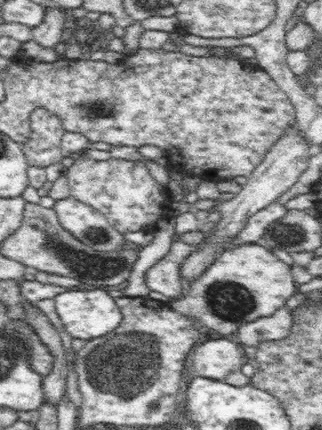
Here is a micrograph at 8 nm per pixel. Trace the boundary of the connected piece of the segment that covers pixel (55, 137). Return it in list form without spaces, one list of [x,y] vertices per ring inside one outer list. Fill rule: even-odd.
[[[34,109],[29,116],[30,138],[22,145],[28,166],[44,167],[61,162],[61,138],[65,130],[61,120],[49,110]]]

